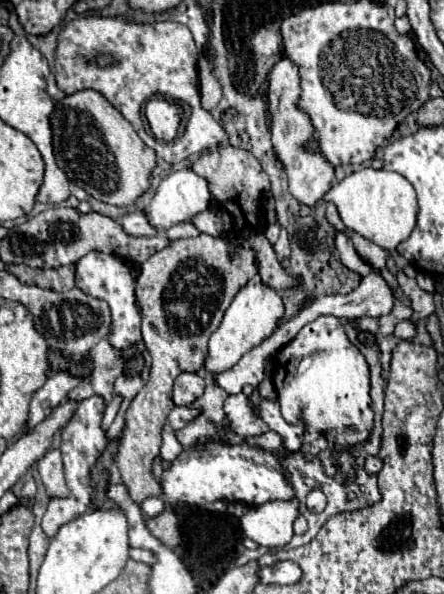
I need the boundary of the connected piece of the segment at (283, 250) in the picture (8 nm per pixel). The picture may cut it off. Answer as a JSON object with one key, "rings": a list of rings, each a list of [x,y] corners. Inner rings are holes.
{"rings":[[[281,227],[281,235],[279,235],[277,243],[273,245],[273,249],[279,261],[289,258],[291,247],[289,247],[289,239],[287,239],[287,231],[283,227]]]}

